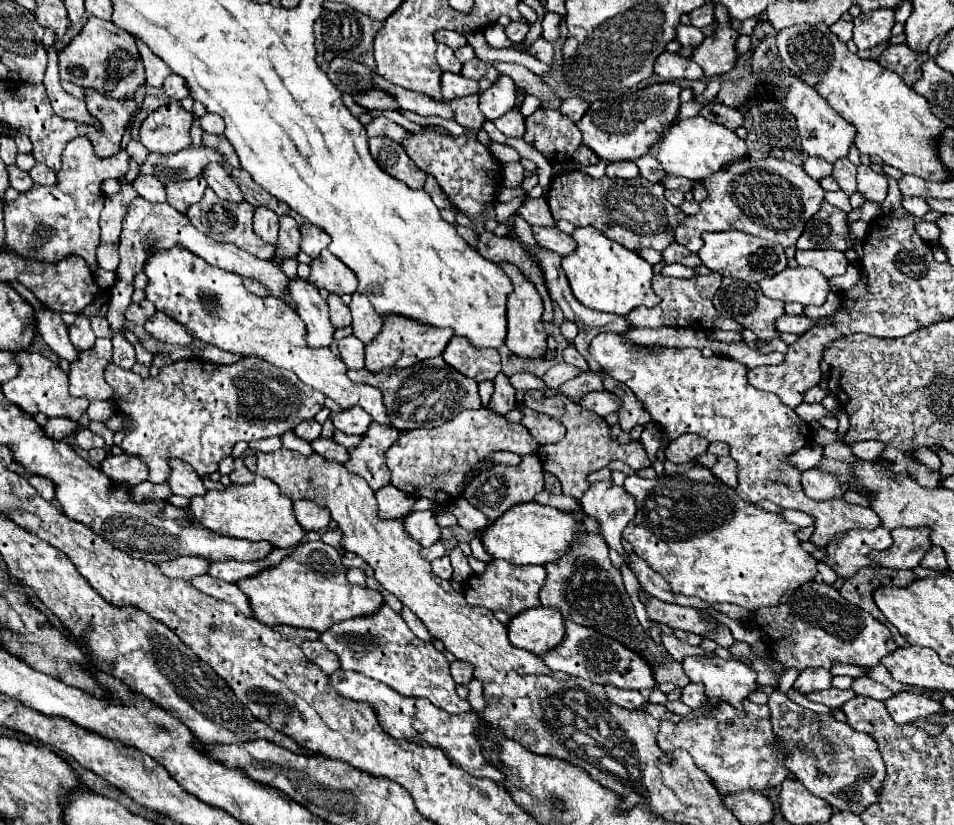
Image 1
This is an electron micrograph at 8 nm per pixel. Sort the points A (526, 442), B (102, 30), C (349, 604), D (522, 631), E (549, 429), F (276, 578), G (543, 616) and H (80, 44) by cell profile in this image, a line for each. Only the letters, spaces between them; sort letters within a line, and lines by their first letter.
A
B H
C F
D G
E

